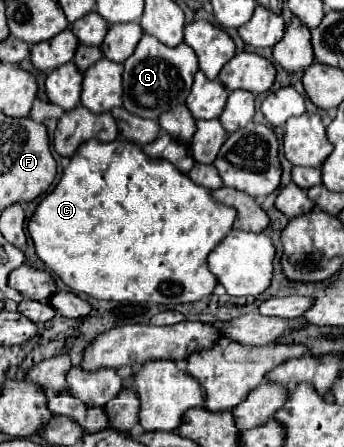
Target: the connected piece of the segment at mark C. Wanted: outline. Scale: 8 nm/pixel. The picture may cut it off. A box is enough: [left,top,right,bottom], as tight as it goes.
[28,139,234,305]

